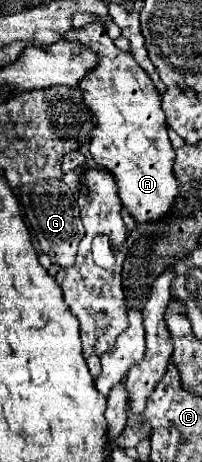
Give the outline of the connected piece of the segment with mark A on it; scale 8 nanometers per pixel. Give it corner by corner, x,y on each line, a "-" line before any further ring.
103,22
71,28
63,40
79,42
97,54
95,68
77,84
83,92
83,102
95,116
89,150
99,168
109,170
119,186
119,198
137,222
149,222
165,216
179,192
173,176
175,150
167,136
161,98
151,78
135,64
131,52
119,50
107,34

